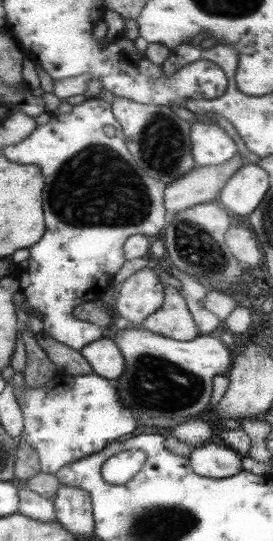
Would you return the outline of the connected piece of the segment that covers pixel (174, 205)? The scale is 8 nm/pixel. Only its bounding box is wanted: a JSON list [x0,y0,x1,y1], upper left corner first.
[163,154,243,215]

